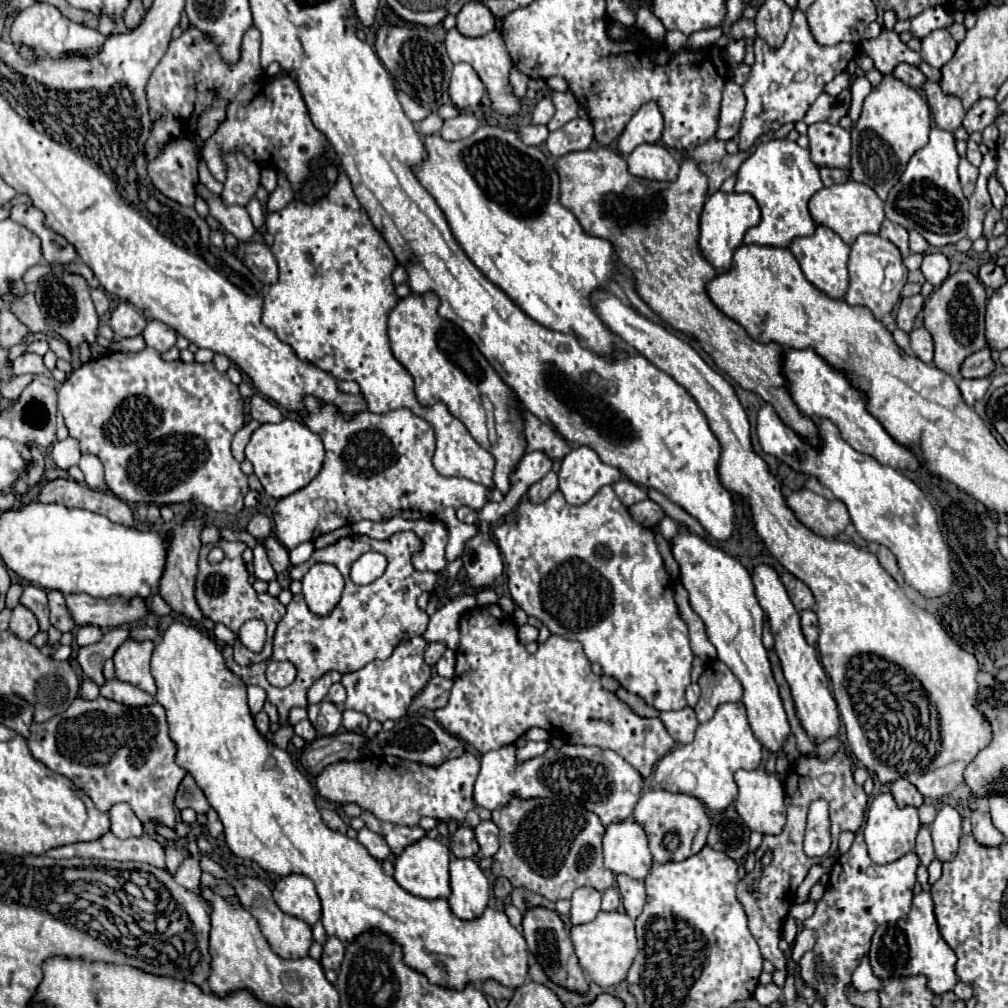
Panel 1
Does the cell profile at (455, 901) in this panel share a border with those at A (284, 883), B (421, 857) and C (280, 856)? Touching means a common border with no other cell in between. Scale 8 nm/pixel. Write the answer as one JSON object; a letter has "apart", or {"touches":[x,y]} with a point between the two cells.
{"A":"apart","B":{"touches":[449,877]},"C":{"touches":[462,918]}}

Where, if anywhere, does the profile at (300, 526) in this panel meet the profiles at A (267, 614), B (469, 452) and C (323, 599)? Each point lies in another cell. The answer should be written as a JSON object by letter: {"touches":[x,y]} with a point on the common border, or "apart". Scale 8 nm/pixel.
{"A":"apart","B":{"touches":[435,445]},"C":"apart"}

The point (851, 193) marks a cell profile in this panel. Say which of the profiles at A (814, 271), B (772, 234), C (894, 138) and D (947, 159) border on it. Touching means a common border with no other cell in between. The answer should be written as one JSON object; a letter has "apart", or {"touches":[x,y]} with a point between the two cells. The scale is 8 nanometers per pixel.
{"A":{"touches":[834,232]},"B":{"touches":[808,207]},"C":{"touches":[868,186]},"D":{"touches":[883,209]}}

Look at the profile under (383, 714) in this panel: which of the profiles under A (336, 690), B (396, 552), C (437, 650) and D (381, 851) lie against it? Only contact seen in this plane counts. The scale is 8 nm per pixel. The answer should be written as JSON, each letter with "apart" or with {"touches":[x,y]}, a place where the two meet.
{"A":{"touches":[345,692]},"B":{"touches":[386,657]},"C":{"touches":[424,657]},"D":"apart"}

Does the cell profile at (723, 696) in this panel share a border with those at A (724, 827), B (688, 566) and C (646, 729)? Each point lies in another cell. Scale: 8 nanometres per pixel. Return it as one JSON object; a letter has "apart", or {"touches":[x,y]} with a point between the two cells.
{"A":"apart","B":{"touches":[734,675]},"C":"apart"}

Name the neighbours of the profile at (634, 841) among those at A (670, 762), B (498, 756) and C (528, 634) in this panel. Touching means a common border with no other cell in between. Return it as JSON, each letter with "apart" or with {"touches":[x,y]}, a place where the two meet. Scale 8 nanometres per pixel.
{"A":"apart","B":{"touches":[618,820]},"C":"apart"}

